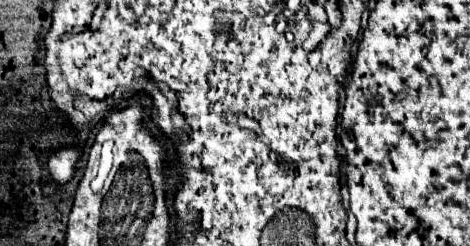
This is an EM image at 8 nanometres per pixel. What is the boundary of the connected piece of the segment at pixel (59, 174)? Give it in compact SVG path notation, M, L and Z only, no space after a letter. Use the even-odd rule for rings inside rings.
M64 149L64 151L58 151L56 155L52 155L48 161L52 179L58 183L66 183L74 175L78 155L80 155L78 149Z

